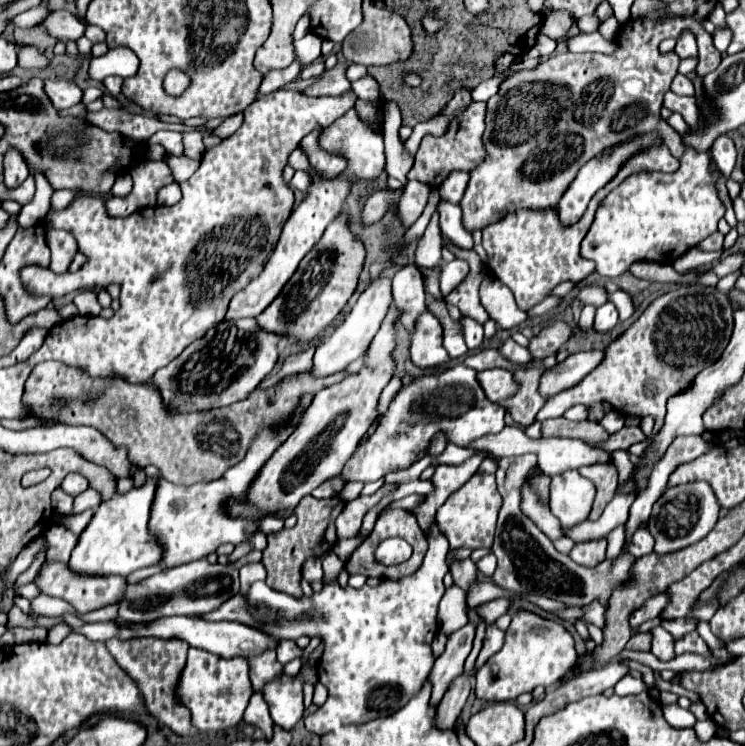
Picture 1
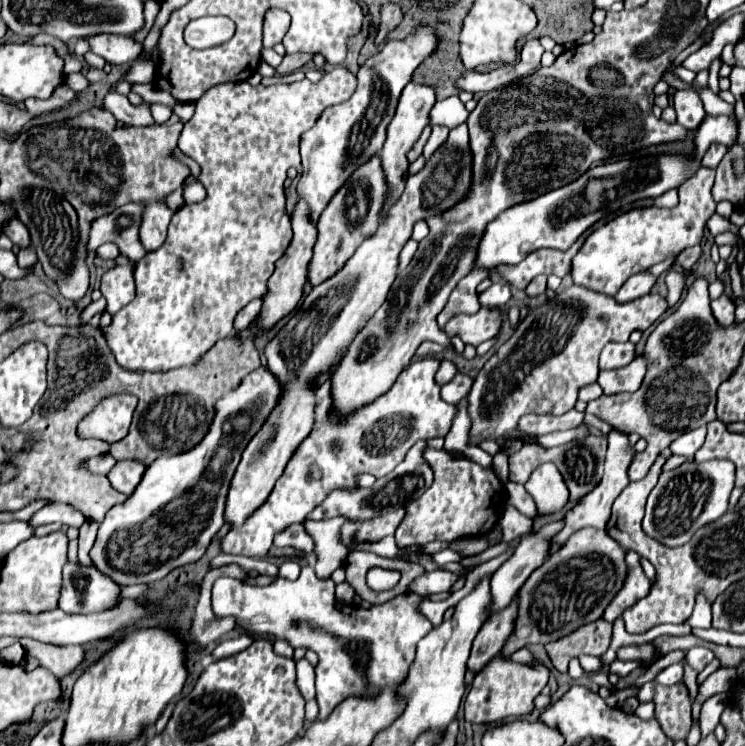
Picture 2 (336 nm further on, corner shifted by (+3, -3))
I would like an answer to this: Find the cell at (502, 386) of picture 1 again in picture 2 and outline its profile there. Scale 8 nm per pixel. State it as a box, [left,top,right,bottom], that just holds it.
[441,372,473,404]

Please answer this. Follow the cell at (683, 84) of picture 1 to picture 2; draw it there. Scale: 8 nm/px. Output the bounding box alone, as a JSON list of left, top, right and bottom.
[673,90,705,130]

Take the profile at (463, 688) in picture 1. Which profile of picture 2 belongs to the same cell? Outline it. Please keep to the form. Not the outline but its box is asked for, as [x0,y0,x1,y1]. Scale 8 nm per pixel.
[467,600,517,672]

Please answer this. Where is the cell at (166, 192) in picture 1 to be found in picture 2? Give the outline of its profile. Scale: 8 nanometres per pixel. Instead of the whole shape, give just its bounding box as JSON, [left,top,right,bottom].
[183,182,207,202]

